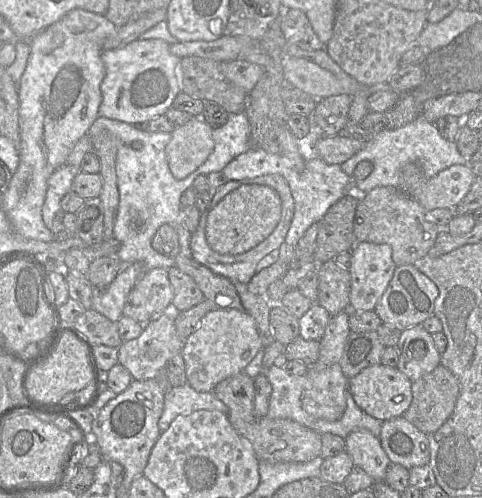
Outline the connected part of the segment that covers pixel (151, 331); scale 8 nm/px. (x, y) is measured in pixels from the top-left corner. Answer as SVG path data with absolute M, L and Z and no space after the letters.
M164 312L143 325L144 329L139 337L122 343L118 348L118 363L130 372L133 380L155 379L168 362L181 352L184 342L177 333L171 312Z

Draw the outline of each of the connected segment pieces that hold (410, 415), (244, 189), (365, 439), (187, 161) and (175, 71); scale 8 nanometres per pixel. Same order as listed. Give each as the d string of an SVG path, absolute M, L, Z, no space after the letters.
M438 365L432 372L412 382L412 401L402 417L419 431L430 435L451 416L459 393L457 377Z
M242 185L207 210L205 239L209 247L222 255L249 251L265 240L281 219L281 199L267 185Z
M358 430L345 437L345 453L347 453L355 467L363 469L375 482L383 482L388 465L391 463L384 452L378 437L368 430Z
M192 117L185 125L175 127L166 146L169 169L178 180L194 173L214 148L213 128L201 117Z
M137 39L122 48L103 50L101 60L105 65L105 76L101 82L102 95L99 116L139 125L157 116L166 114L175 97L181 92L179 64L181 58L170 52L170 45L161 39Z

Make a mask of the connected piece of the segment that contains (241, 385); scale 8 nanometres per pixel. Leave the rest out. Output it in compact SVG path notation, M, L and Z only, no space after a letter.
M244 372L220 382L212 391L216 398L228 407L227 416L231 425L247 439L260 462L305 463L320 456L321 434L291 419L256 418L254 400L256 395L254 378Z

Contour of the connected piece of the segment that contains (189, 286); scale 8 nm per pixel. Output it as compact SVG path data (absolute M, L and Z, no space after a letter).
M176 267L167 269L168 278L173 288L172 312L182 312L203 301L204 295L195 280Z

